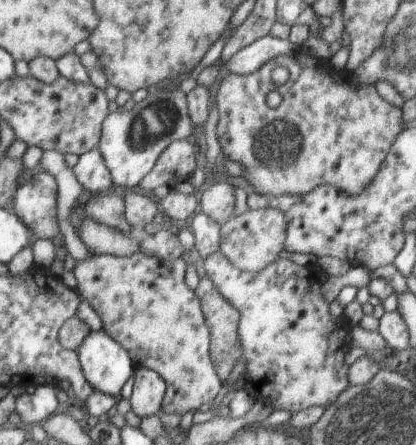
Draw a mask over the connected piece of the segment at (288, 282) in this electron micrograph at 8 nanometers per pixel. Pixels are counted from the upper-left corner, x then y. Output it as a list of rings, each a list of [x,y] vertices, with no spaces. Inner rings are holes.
[[[221,252],[212,253],[207,259],[203,259],[202,263],[206,276],[211,278],[217,291],[239,310],[238,339],[243,349],[242,357],[247,361],[245,389],[256,401],[262,401],[263,405],[272,405],[274,410],[287,409],[296,414],[315,405],[330,405],[341,392],[347,390],[345,337],[349,335],[351,327],[349,323],[345,325],[345,321],[331,317],[330,303],[327,303],[321,293],[325,277],[320,270],[313,271],[310,265],[302,267],[279,256],[275,263],[271,263],[263,271],[251,273],[225,259]]]

